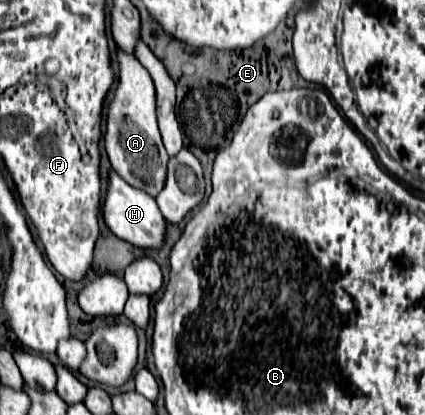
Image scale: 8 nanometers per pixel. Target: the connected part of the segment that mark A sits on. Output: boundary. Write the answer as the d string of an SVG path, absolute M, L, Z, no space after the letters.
M116 47L116 57L118 57L118 73L116 73L118 83L114 97L108 105L104 147L114 171L118 171L118 175L122 175L126 183L130 183L132 187L140 187L152 197L156 197L156 193L164 187L168 153L162 145L160 131L156 125L154 85L148 71L140 65L140 61L132 53L126 53L124 49Z

